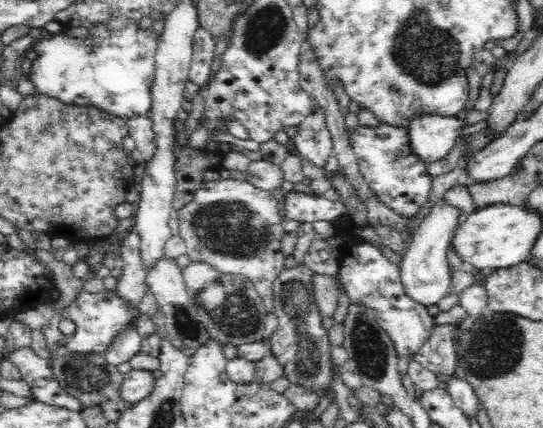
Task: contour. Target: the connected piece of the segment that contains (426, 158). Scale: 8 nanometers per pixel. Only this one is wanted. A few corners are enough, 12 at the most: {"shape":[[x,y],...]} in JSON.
{"shape":[[413,115],[409,146],[426,164],[453,149],[465,124]]}

